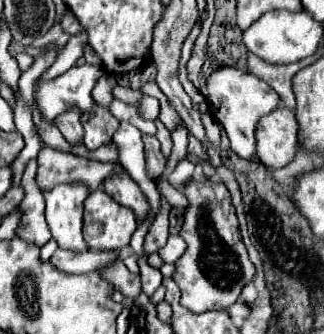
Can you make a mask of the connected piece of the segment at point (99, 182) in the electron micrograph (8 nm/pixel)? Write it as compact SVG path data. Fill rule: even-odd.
M43 145L43 149L37 155L37 175L35 181L41 191L47 191L59 183L85 183L91 191L103 187L103 179L107 179L115 167L115 163L101 163L91 161L85 157L77 157L73 153L57 151L49 145Z

